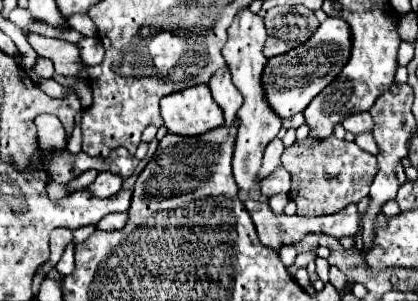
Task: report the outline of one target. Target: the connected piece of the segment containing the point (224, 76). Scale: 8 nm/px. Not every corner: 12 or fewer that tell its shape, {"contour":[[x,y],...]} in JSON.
{"contour":[[229,69],[209,81],[213,99],[233,127],[243,95],[233,85]]}

